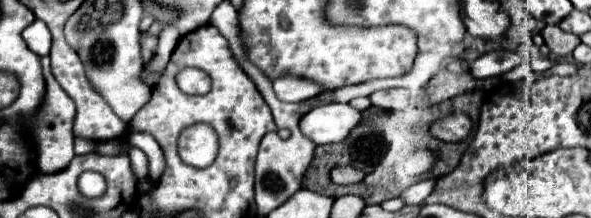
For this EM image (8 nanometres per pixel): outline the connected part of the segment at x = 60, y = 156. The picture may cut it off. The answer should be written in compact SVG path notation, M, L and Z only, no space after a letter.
M49 56L41 58L43 64L43 76L47 82L47 94L41 110L29 120L29 130L33 132L35 142L35 152L37 154L37 169L44 174L53 174L63 170L73 158L73 120L75 120L75 102L69 98L69 94L57 84L57 80L51 74L49 66Z

